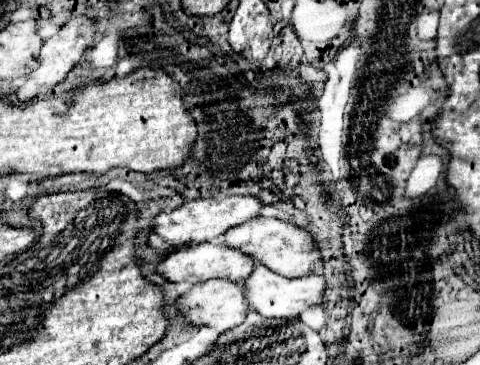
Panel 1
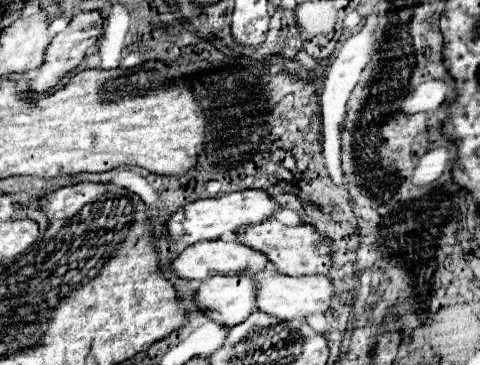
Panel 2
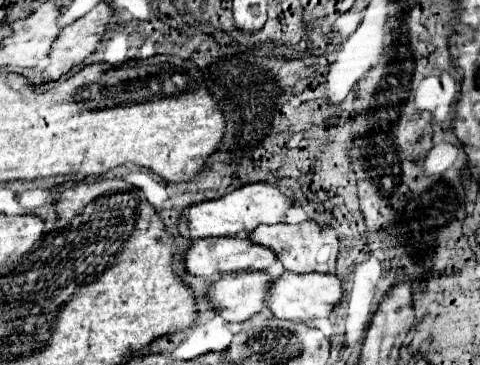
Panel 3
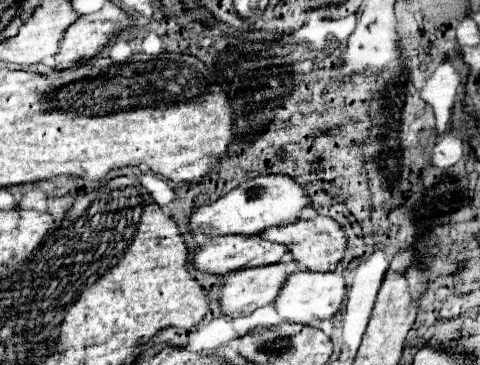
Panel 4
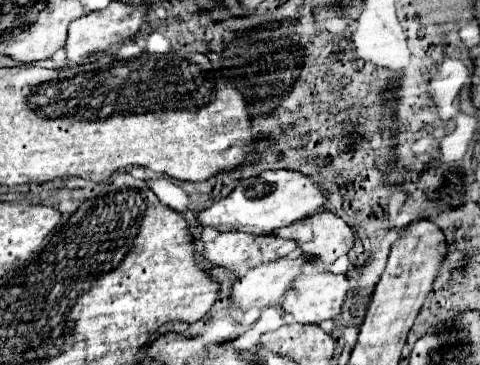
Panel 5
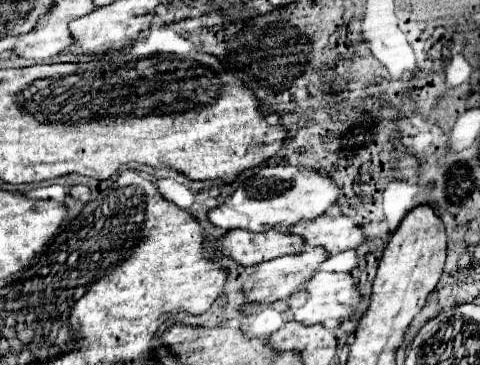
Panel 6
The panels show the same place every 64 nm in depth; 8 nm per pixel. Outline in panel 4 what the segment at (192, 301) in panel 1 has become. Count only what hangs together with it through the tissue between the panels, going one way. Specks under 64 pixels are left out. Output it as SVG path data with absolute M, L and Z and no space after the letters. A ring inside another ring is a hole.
M286 262L226 274L220 294L222 312L238 318L250 314L260 306L272 304L276 300L276 294L280 294L280 288L284 286L288 274L290 272Z

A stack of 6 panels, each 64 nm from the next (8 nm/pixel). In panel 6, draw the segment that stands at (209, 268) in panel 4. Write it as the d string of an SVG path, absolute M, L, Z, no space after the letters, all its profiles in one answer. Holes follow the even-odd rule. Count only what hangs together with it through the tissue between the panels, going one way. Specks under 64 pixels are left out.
M272 228L268 232L226 232L218 242L218 248L224 256L232 256L238 264L250 266L278 256L304 252L306 244L296 234Z

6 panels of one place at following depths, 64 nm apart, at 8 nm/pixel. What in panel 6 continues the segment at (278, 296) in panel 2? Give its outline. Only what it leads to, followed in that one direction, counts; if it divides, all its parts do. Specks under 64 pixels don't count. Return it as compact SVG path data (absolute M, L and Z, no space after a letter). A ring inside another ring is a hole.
M318 272L308 284L304 284L300 290L296 290L290 296L290 310L294 314L294 320L310 326L310 324L322 324L330 318L336 318L336 320L348 318L356 312L360 302L362 302L362 294L350 274Z

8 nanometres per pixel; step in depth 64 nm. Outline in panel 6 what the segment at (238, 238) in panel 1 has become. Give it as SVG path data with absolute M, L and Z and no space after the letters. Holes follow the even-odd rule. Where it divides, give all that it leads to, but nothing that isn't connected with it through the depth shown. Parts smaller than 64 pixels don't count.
M322 214L312 220L302 220L300 224L290 226L288 232L302 236L310 246L324 246L330 256L350 248L358 248L366 240L364 230L356 226L354 220L346 214Z

